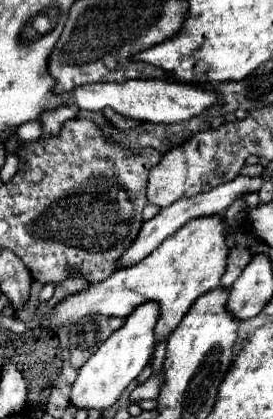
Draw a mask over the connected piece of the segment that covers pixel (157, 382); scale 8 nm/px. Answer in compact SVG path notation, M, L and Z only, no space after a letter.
M163 373L151 375L145 383L137 385L137 387L131 391L129 403L139 403L139 401L143 401L143 399L157 399L161 385L163 385Z

